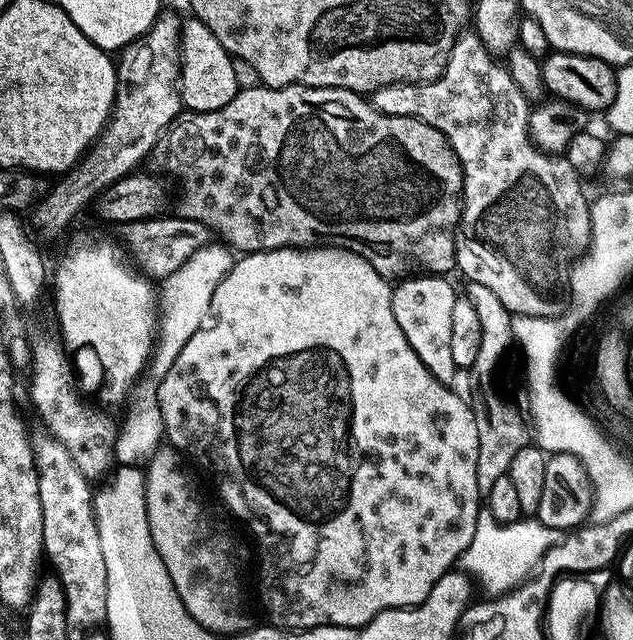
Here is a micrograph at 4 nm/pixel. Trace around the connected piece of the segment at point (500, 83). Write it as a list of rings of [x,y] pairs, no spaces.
[[[467,30],[453,46],[442,76],[428,84],[394,84],[370,93],[377,111],[394,116],[415,116],[441,130],[463,166],[463,215],[457,229],[455,262],[472,284],[484,284],[519,318],[551,317],[547,288],[555,284],[562,257],[591,246],[591,204],[583,193],[581,177],[559,154],[540,152],[527,129],[529,101],[517,90],[510,72],[476,36]]]

